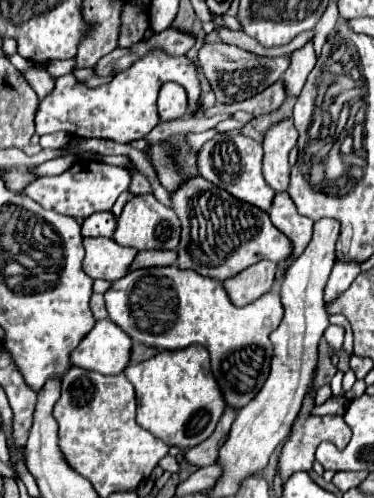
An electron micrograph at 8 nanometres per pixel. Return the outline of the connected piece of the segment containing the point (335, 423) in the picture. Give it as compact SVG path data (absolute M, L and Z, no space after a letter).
M310 390L308 396L306 396L306 400L304 400L304 408L300 410L300 414L296 418L296 424L292 426L292 432L290 432L290 436L288 436L288 440L286 440L284 448L282 448L280 460L278 460L282 480L286 480L288 476L292 476L294 472L300 472L300 470L310 472L312 462L314 462L314 452L316 452L316 448L318 448L320 442L330 440L338 448L344 448L350 442L352 431L348 428L348 424L344 424L342 416L310 416L312 406L314 406L314 392Z

